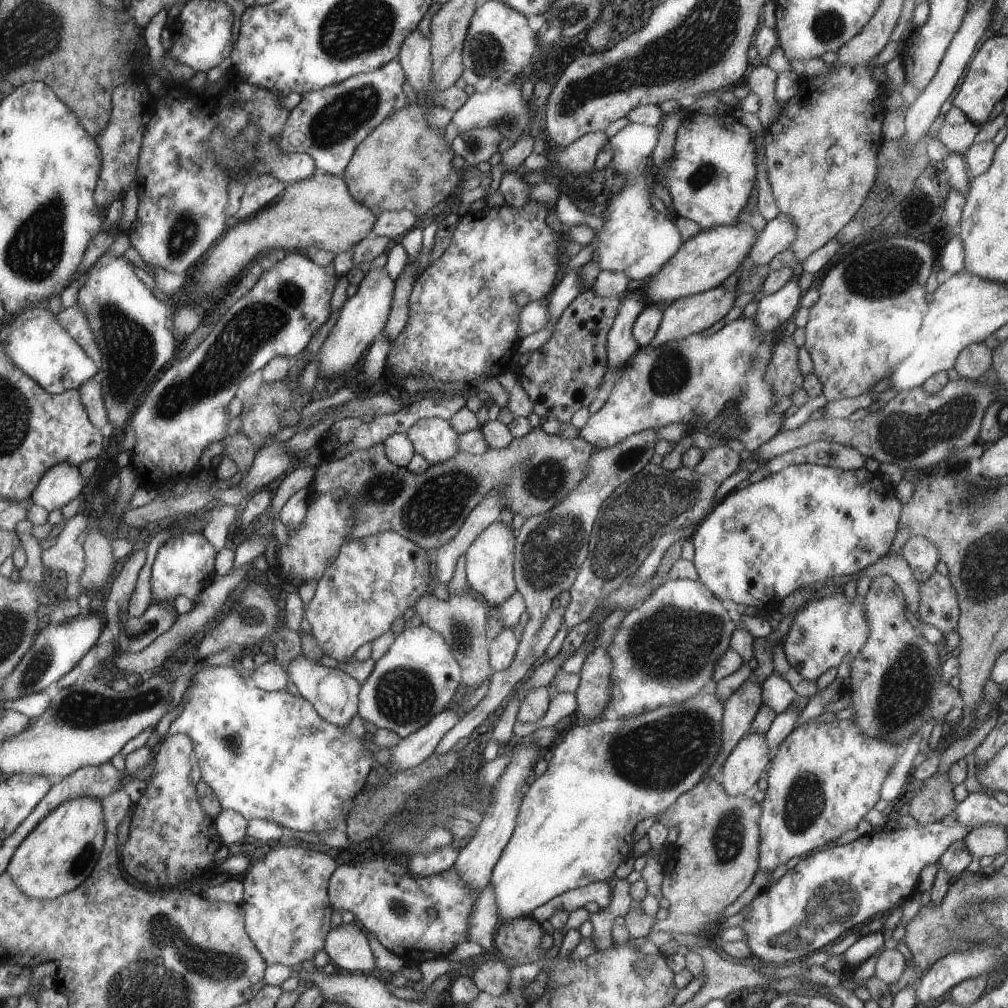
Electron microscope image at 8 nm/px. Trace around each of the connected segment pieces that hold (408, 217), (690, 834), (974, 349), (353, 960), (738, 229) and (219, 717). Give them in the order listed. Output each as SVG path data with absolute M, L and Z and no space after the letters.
M383 211L377 215L372 234L374 236L382 235L388 239L399 241L410 230L414 229L418 218L409 211Z
M712 777L701 781L666 810L659 823L678 827L672 860L664 864L661 894L670 902L666 920L656 920L654 931L703 935L752 884L761 842L761 806L745 795L729 796Z
M984 343L966 346L957 357L954 367L961 379L979 380L993 365L992 350Z
M354 921L333 928L326 938L325 950L330 961L340 970L352 973L368 973L376 969L369 946L370 935Z
M748 222L700 231L681 246L677 254L662 266L644 289L640 289L646 306L656 305L664 308L679 299L724 285L725 280L732 276L739 266L744 265L759 232Z
M208 666L198 670L191 680L190 692L188 692L188 701L184 706L182 713L170 724L167 735L184 734L188 735L197 746L194 746L194 755L198 758L198 766L202 773L202 788L209 788L214 792L222 810L230 810L239 813L247 822L251 819L265 819L274 821L282 827L292 831L321 833L324 830L334 830L342 828L347 819L349 810L353 807L353 800L366 784L370 771L375 767L376 760L366 746L364 735L367 733L364 728L362 718L356 716L346 727L338 727L325 722L317 714L316 708L312 703L308 703L302 696L292 696L286 690L264 691L257 687L250 688L242 678L240 672L234 667L216 667Z

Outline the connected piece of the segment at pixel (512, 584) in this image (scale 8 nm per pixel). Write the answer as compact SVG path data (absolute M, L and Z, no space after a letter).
M495 521L474 540L465 553L467 582L472 583L472 586L478 592L484 593L490 601L498 604L506 602L518 591L517 575L514 574L517 537L517 530L510 526L510 522Z

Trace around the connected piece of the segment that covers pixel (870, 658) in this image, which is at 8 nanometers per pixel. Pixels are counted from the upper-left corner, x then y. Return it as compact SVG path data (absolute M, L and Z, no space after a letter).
M879 575L871 580L872 585L864 598L865 616L869 627L869 636L865 646L851 660L850 679L846 695L852 697L851 708L855 713L855 722L862 735L870 739L881 739L886 743L904 746L904 742L920 731L929 720L945 725L946 715L960 703L959 690L942 677L942 660L938 645L930 644L904 616L906 604L904 594L898 584L887 575Z

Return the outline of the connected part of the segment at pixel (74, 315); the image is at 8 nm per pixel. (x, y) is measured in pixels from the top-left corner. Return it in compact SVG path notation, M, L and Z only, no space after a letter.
M77 304L70 306L63 312L57 315L58 323L65 328L66 332L80 344L82 348L90 356L94 362L99 362L102 359L101 348L97 346L96 336L89 328L88 319L86 319L85 311Z

